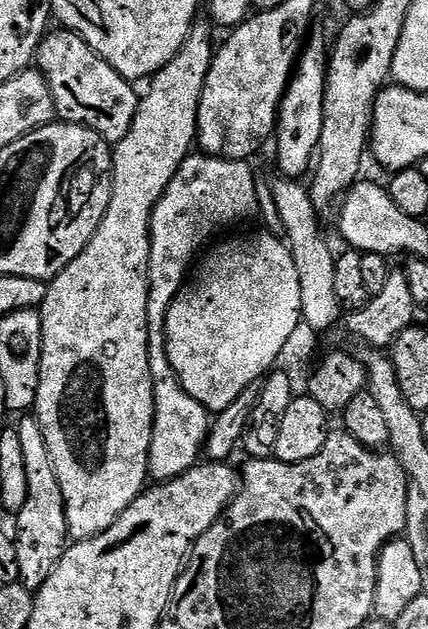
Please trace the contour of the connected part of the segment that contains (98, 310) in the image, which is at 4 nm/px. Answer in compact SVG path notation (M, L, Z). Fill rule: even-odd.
M197 20L193 24L187 39L184 40L182 47L174 55L174 59L170 59L170 63L166 63L166 67L162 67L154 74L150 81L152 86L149 87L148 94L143 94L140 97L140 106L134 115L134 123L130 127L126 139L119 141L112 149L112 198L110 199L110 207L106 207L106 215L102 219L98 231L94 231L88 246L60 274L52 278L46 291L46 299L38 310L42 319L42 363L40 364L40 382L36 392L34 416L40 423L40 430L46 439L46 447L50 451L50 459L54 463L54 471L58 475L58 483L62 487L68 536L73 542L85 541L91 537L102 535L102 531L110 528L127 511L130 503L134 503L134 499L140 497L150 477L148 452L150 451L152 424L154 423L154 383L152 382L150 359L148 358L148 264L150 263L150 247L152 246L152 212L156 210L156 205L162 199L166 187L176 178L178 167L193 152L194 142L197 140L196 120L198 119L200 96L204 90L206 75L210 75L214 56L213 26L207 20L204 20L205 22L203 20Z

